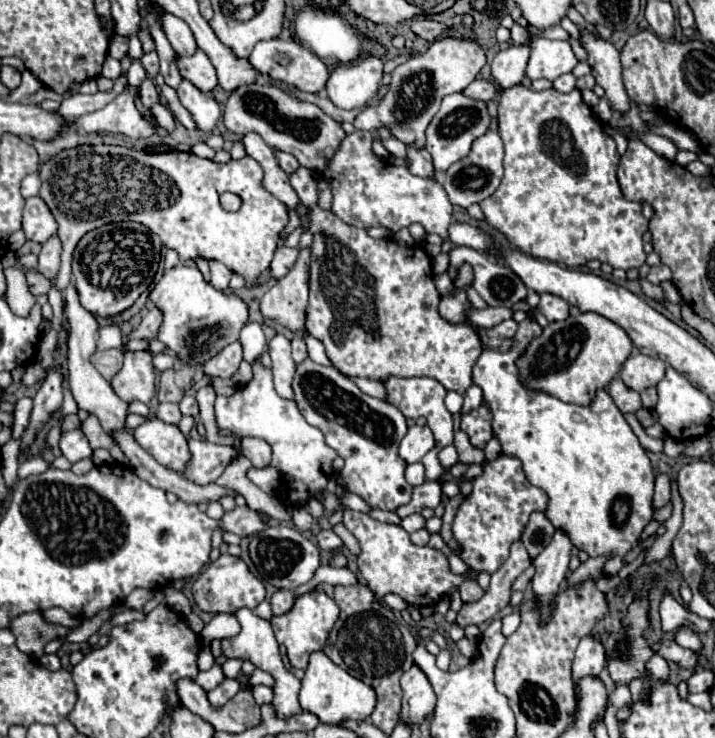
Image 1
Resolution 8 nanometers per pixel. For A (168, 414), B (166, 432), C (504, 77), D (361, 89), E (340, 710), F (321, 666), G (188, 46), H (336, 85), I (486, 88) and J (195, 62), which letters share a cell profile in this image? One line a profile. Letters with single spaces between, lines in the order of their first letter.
A
B
C
D H
E F
G
I
J

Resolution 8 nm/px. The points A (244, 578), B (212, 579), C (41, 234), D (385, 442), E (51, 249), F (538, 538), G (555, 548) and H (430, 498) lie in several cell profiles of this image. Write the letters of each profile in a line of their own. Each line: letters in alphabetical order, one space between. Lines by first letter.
A B
C
D
E
F
G
H

